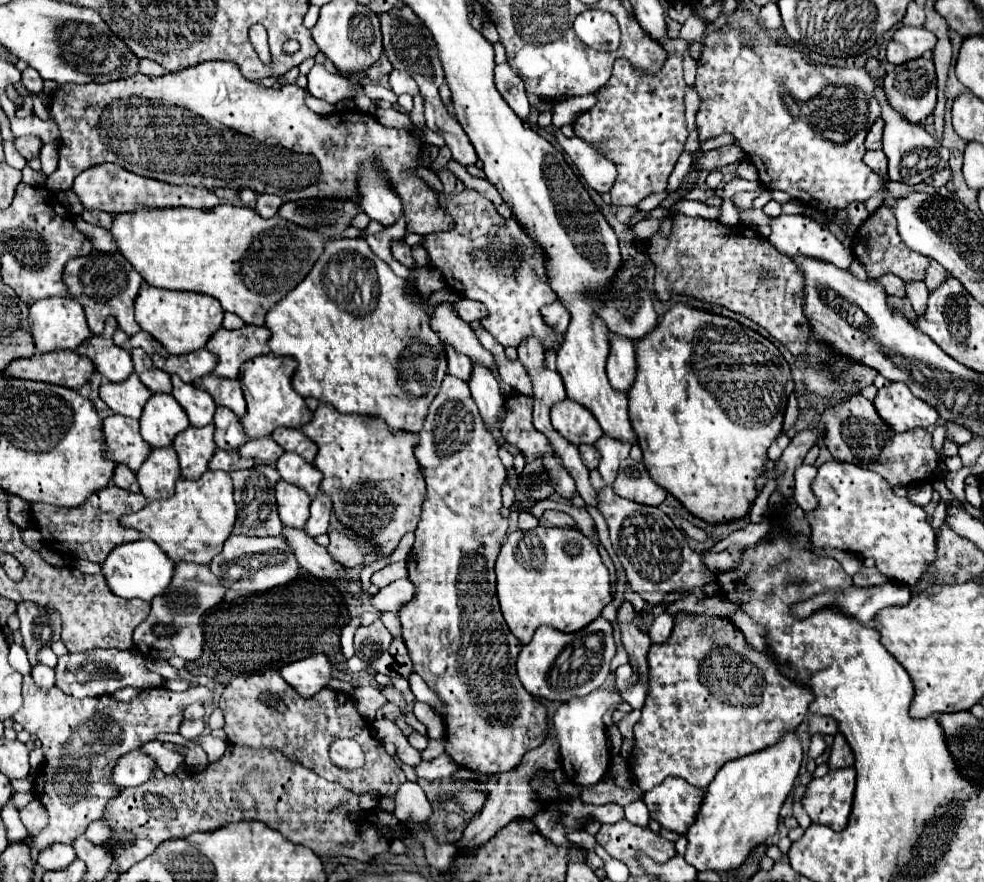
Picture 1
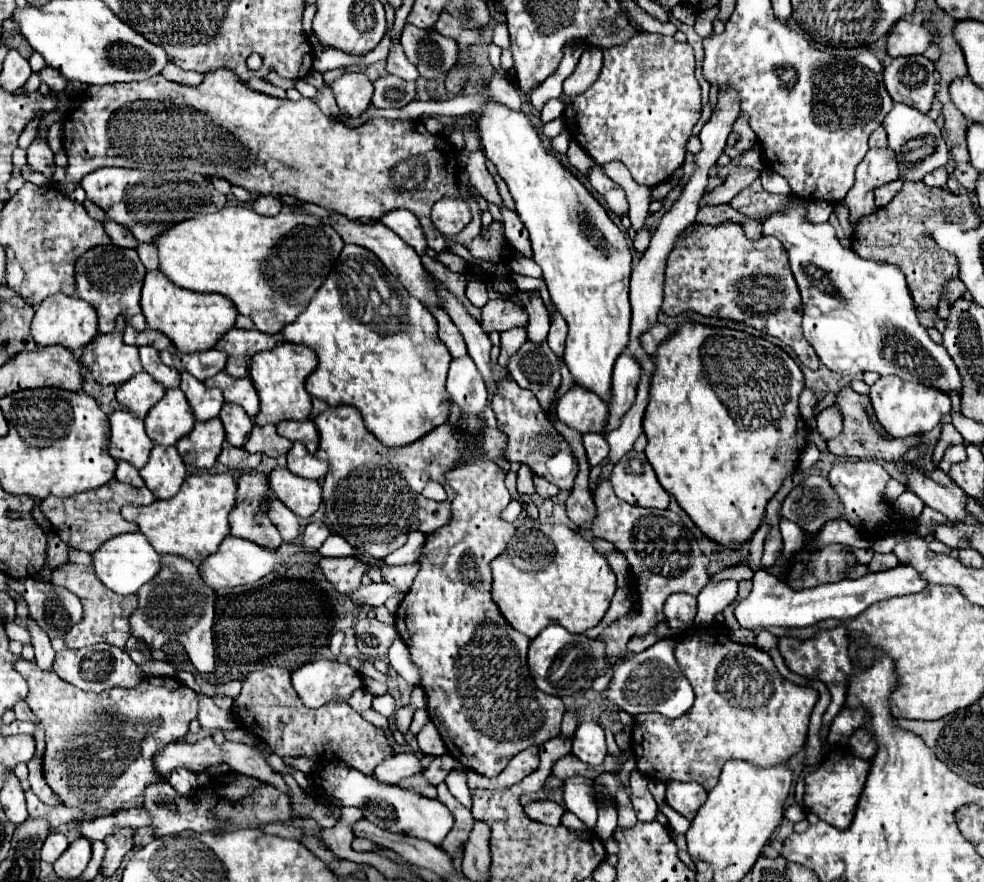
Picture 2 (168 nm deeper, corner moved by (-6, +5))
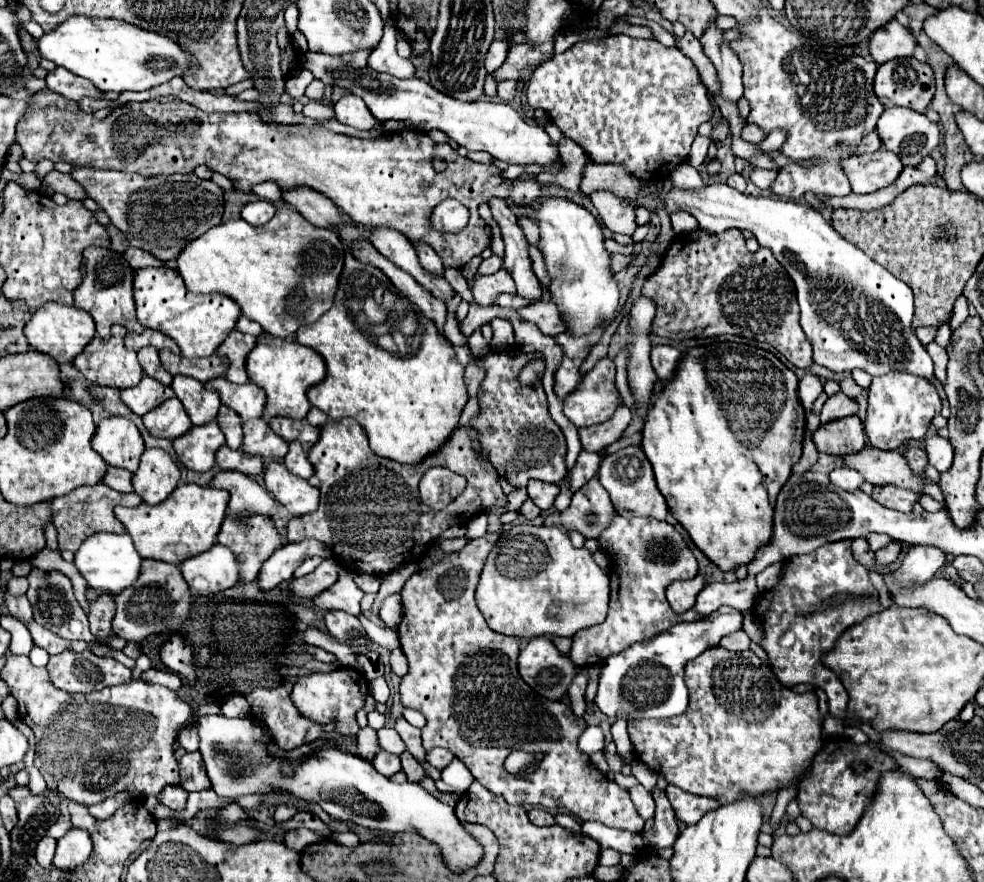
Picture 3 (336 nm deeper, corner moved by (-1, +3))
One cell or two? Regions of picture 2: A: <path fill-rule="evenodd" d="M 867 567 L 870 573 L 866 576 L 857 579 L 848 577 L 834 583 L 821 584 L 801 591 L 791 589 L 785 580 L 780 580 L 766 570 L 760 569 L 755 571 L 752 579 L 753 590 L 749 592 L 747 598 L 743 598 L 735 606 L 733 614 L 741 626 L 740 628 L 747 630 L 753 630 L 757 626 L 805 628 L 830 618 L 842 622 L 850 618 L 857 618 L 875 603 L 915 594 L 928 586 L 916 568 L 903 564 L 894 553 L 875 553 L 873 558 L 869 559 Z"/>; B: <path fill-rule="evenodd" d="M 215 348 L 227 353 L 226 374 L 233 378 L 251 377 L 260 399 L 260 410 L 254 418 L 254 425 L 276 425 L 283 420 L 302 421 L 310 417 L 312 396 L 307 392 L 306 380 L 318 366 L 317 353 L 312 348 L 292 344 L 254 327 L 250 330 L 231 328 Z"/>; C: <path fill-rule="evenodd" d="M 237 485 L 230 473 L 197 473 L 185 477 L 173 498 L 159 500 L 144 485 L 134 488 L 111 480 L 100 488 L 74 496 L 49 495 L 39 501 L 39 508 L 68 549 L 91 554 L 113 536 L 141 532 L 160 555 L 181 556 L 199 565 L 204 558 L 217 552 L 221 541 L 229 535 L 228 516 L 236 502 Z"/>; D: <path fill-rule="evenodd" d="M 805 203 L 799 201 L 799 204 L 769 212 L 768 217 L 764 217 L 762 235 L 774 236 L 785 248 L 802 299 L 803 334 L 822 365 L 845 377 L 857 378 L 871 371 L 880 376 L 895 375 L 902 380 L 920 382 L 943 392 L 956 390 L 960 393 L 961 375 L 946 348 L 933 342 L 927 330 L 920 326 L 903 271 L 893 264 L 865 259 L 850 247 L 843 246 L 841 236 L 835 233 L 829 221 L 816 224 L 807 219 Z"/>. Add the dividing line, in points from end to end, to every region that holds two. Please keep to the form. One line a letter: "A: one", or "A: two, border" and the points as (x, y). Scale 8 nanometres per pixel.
A: two, border (902, 563), (881, 571), (870, 572)
B: two, border (279, 339), (271, 349), (257, 351), (250, 358), (248, 361), (248, 376)
C: two, border (156, 499), (144, 505), (126, 504), (120, 510), (121, 515), (133, 522), (138, 531)
D: one

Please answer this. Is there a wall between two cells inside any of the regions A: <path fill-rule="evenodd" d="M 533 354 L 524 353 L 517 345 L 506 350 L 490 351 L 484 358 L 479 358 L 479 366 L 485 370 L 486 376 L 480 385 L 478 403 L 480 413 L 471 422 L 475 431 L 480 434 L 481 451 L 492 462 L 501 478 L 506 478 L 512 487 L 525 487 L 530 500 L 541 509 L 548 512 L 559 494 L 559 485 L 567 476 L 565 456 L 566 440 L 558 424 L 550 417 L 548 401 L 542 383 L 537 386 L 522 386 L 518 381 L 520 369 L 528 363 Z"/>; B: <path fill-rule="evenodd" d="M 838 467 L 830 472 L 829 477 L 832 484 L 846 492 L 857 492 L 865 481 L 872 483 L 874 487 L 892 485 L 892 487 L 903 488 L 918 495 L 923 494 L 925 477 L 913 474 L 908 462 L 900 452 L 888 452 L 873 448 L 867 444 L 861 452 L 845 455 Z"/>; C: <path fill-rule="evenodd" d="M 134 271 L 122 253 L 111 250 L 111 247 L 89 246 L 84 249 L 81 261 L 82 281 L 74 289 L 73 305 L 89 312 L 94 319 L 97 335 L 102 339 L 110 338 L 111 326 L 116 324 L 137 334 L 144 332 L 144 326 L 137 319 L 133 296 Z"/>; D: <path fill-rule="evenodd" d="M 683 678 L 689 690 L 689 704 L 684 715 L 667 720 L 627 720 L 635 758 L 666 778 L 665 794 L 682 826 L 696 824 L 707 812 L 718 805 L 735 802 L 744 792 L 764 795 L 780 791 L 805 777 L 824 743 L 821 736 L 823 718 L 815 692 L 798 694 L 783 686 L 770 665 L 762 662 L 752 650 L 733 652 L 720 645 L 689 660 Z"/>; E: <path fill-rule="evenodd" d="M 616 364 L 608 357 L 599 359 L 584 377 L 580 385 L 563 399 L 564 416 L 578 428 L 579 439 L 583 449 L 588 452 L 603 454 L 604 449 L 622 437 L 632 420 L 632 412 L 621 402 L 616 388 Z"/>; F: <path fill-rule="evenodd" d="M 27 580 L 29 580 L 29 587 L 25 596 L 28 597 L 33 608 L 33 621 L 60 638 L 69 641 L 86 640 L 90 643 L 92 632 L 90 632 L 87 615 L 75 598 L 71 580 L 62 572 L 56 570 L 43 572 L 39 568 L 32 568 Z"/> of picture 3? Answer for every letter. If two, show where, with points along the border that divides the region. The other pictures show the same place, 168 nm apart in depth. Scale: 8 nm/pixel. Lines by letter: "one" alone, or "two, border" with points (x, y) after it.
A: two, border (558, 485), (532, 478), (525, 486)
B: two, border (841, 463), (855, 469), (865, 480)
C: one
D: two, border (668, 785), (672, 784), (688, 792), (713, 797), (719, 804)
E: two, border (620, 401), (612, 415), (607, 419), (578, 429)
F: one

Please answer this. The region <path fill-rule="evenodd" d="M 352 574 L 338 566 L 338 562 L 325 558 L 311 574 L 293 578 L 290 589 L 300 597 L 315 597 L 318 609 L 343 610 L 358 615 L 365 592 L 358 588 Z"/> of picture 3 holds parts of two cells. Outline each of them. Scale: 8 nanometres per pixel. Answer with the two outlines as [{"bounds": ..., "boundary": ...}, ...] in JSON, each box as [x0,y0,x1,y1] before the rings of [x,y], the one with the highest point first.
[{"bounds":[290,558,338,597],"boundary":[[[325,558],[324,562],[320,563],[311,574],[293,578],[290,589],[300,597],[315,597],[333,586],[338,581],[338,577],[338,562]]]},{"bounds":[315,566,365,615],"boundary":[[[339,566],[338,581],[328,590],[315,596],[316,607],[327,611],[343,610],[348,614],[358,615],[359,605],[365,592],[358,588],[352,574],[353,572],[348,571],[345,567]]]}]

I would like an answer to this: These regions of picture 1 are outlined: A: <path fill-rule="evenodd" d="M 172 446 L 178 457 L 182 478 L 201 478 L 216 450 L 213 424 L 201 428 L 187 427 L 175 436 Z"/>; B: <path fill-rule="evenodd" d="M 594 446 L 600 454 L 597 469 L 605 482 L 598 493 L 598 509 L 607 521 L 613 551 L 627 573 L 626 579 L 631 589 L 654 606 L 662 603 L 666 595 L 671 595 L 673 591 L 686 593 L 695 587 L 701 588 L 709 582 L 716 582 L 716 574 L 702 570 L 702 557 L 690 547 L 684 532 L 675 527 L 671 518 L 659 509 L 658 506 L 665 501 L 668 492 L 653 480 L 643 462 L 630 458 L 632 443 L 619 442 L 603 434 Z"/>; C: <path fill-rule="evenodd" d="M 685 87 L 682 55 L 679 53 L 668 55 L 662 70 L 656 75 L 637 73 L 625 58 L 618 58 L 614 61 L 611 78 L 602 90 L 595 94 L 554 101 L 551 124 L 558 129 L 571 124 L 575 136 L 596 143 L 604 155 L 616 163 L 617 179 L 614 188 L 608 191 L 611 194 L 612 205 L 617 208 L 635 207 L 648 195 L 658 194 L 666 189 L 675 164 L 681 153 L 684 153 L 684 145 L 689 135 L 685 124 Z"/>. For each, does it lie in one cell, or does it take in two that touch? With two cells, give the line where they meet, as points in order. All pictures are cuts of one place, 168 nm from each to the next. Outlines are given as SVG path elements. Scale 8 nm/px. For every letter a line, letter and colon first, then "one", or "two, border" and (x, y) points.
A: one
B: two, border (629, 458), (625, 458), (618, 466), (612, 482), (614, 492), (630, 500), (657, 506)
C: two, border (596, 93), (594, 105), (582, 112), (572, 125)

